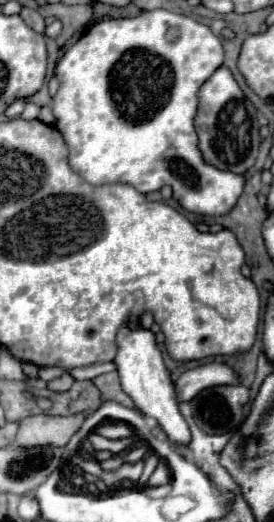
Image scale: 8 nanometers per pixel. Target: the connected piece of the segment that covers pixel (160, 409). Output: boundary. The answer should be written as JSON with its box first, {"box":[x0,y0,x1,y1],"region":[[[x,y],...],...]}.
{"box":[114,325,192,447],"region":[[[124,325],[118,333],[118,355],[116,355],[114,361],[118,365],[122,389],[130,395],[130,399],[136,403],[136,407],[144,415],[154,417],[158,421],[158,427],[166,433],[168,441],[174,447],[188,447],[188,443],[192,441],[190,429],[188,429],[188,423],[178,409],[178,395],[176,395],[174,383],[172,383],[172,379],[170,379],[170,375],[164,367],[162,353],[156,347],[154,333],[140,329],[140,327],[128,329]]]}

